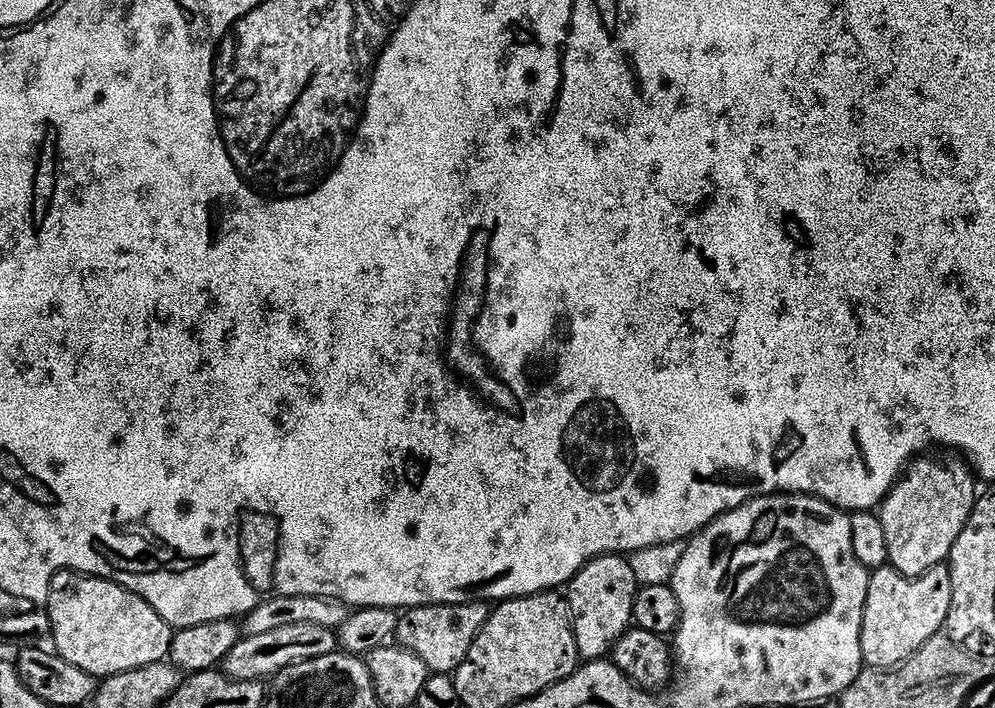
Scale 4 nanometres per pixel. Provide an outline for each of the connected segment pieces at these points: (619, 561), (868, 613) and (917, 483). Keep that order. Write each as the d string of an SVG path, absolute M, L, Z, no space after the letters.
M605 554L587 561L571 584L576 591L574 627L581 661L599 660L609 653L633 623L634 597L638 591L636 575L632 572L631 563L623 555Z
M936 564L925 576L907 580L892 566L871 573L860 626L865 657L880 666L899 666L947 625L952 601L952 573L949 565Z
M929 454L913 459L907 465L906 471L893 484L888 495L884 497L878 508L880 525L884 527L884 536L888 541L889 559L897 565L916 566L922 558L926 558L942 548L951 548L967 526L972 517L972 509L976 506L978 491L976 492L977 477L973 469L963 459L935 460Z

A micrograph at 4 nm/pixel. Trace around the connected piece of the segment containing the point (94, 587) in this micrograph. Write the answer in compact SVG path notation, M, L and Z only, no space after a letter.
M68 570L53 575L50 581L53 589L68 588L68 593L61 600L53 599L50 604L52 636L56 639L55 651L66 662L81 668L89 677L107 678L117 676L120 672L158 664L167 661L172 651L174 628L158 611L157 605L131 587L123 588L120 584L111 584L112 582L108 578L89 578Z

